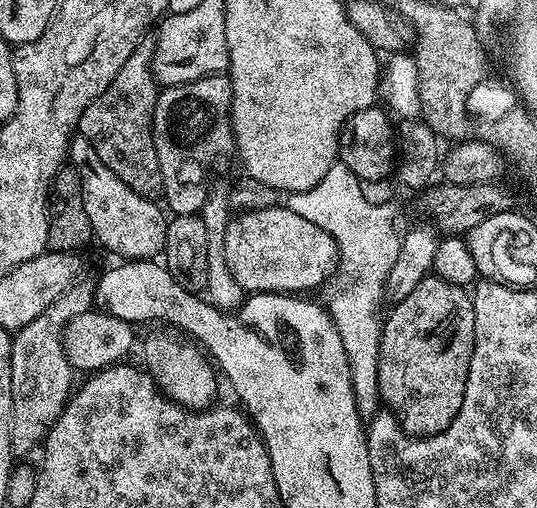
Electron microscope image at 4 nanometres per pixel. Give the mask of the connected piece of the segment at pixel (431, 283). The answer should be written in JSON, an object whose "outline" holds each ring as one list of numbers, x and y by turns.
{"outline":[[428,276,419,281,405,300,390,307,383,320,379,345,379,396,399,419,408,436,427,438,431,434,440,434,453,424,457,412,461,412,461,400,465,400,465,380,469,376,469,360,474,347,475,309,471,294,464,287]]}

